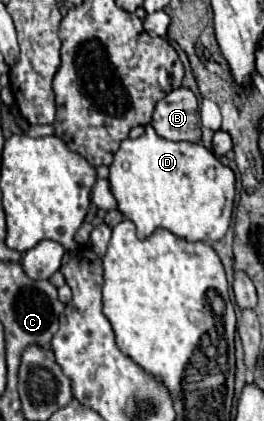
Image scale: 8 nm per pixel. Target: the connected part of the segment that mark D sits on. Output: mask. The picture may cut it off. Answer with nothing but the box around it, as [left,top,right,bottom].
[110,124,236,242]

